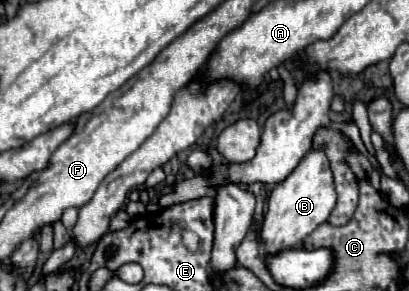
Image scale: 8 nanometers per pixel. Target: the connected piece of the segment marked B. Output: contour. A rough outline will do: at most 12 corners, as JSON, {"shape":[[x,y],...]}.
{"shape":[[312,147],[268,197],[266,253],[300,245],[328,221],[336,187]]}

